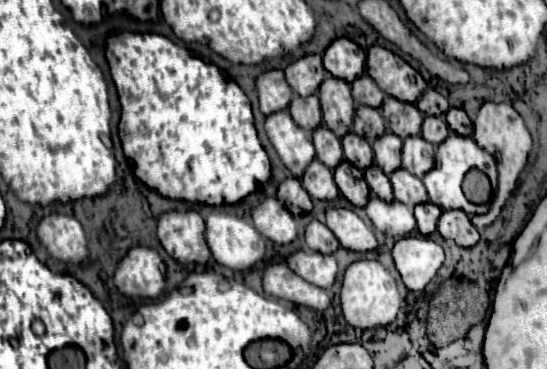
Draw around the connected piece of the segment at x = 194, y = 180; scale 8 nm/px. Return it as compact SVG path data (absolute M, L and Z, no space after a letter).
M120 32L112 34L106 40L106 58L110 64L112 78L118 88L120 96L120 106L122 106L122 118L120 118L120 140L124 146L124 154L132 164L132 172L136 178L140 178L150 190L172 198L172 200L186 200L186 202L198 202L198 204L208 204L208 206L224 206L224 204L238 204L252 192L256 192L258 186L266 186L270 182L270 160L266 150L262 148L258 140L258 132L254 126L254 116L252 116L252 106L246 94L240 90L240 86L218 66L214 64L204 64L200 58L192 56L186 48L176 46L172 40L160 34L132 34L132 32Z

